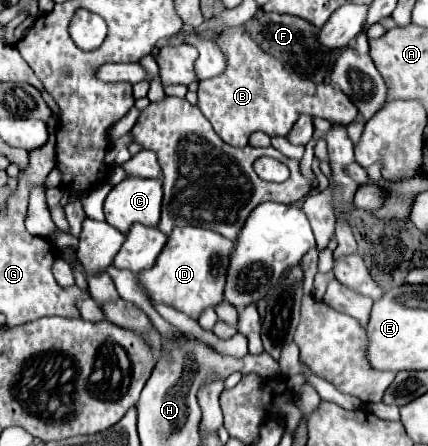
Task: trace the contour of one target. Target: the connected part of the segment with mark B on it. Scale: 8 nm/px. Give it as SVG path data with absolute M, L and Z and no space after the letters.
M221 28L215 42L227 56L227 68L223 74L199 82L197 108L211 122L223 142L243 148L247 146L249 136L257 130L269 136L287 136L301 114L345 126L359 118L355 104L339 88L333 88L331 84L315 84L289 72L279 60L263 52L243 28Z

